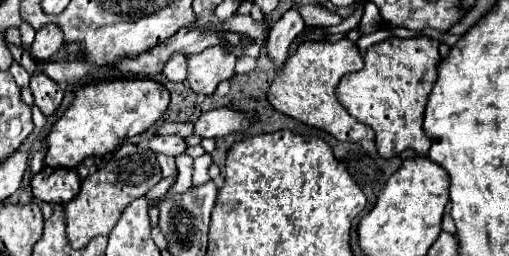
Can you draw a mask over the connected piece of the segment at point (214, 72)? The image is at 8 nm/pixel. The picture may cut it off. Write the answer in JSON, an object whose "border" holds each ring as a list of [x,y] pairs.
{"border":[[[211,46],[189,56],[187,64],[187,82],[197,94],[213,94],[221,80],[229,80],[235,74],[235,56],[221,46]]]}

